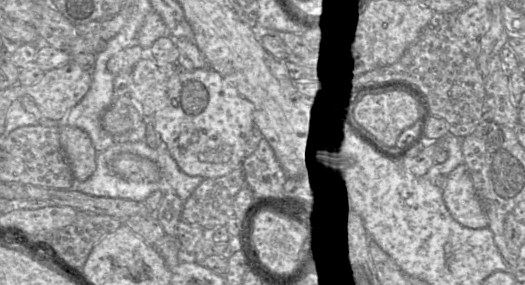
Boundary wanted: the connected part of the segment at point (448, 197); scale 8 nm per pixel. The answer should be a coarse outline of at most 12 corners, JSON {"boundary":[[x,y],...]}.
{"boundary":[[469,168],[447,178],[443,199],[452,217],[468,228],[489,220]]}

